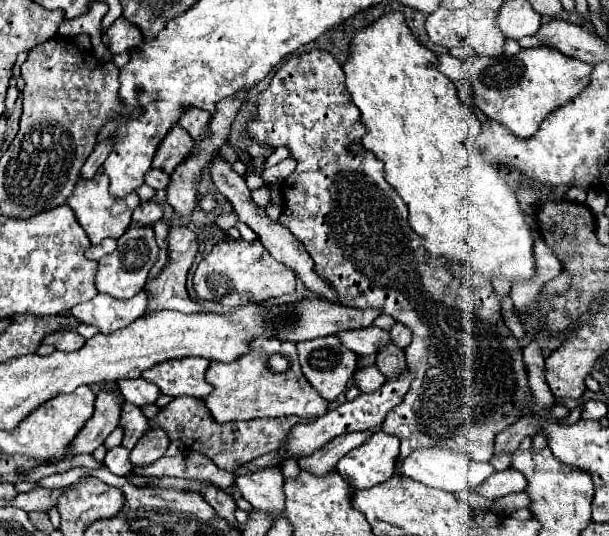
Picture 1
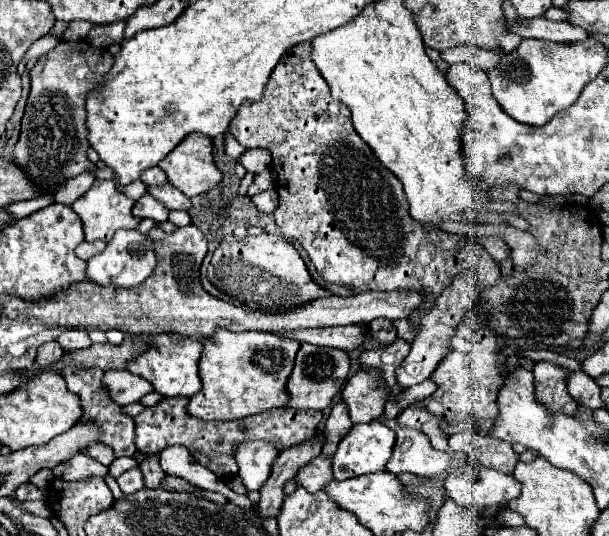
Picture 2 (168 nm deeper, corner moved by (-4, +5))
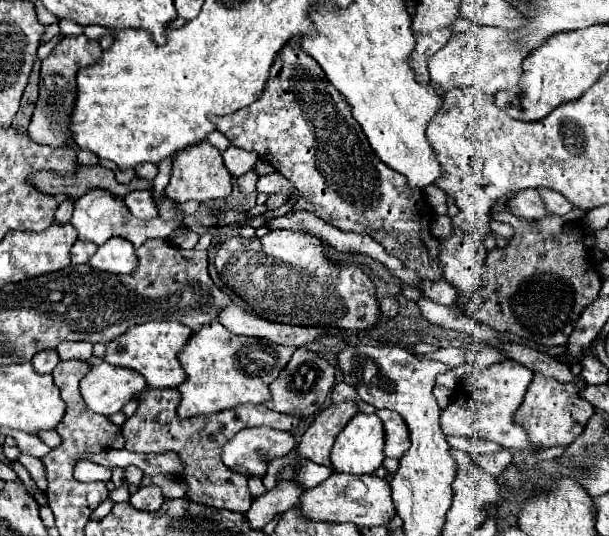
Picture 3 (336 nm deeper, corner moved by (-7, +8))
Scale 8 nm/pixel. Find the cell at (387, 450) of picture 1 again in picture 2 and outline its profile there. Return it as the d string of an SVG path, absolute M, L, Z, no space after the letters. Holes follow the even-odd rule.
M373 420L369 424L353 426L349 430L349 434L339 442L337 452L333 456L335 480L347 480L347 478L355 478L355 476L371 474L371 472L383 472L389 462L389 456L393 452L393 440L397 440L397 436L393 436L393 430L377 420Z

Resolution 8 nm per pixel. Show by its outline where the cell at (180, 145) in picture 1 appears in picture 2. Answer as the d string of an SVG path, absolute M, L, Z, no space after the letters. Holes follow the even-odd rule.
M187 136L165 160L161 160L159 168L165 170L169 184L189 198L209 192L221 180L221 172L213 162L209 136Z

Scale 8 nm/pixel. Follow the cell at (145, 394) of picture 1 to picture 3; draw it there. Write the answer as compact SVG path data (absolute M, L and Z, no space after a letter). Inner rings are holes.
M100 363L92 367L80 381L80 393L88 409L98 415L112 415L124 407L136 393L144 391L146 381L140 373Z

